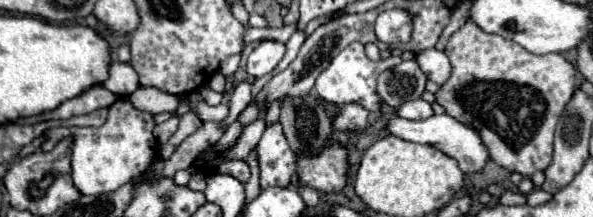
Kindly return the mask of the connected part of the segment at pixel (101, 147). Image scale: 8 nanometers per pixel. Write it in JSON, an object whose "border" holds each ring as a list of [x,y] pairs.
{"border":[[[120,98],[110,106],[110,118],[100,128],[58,128],[46,130],[44,142],[40,146],[42,152],[52,150],[64,136],[72,136],[72,178],[76,188],[82,194],[106,194],[118,190],[132,178],[144,174],[146,166],[150,166],[156,158],[158,140],[152,134],[156,126],[154,116],[150,112],[140,112],[128,98]]]}

